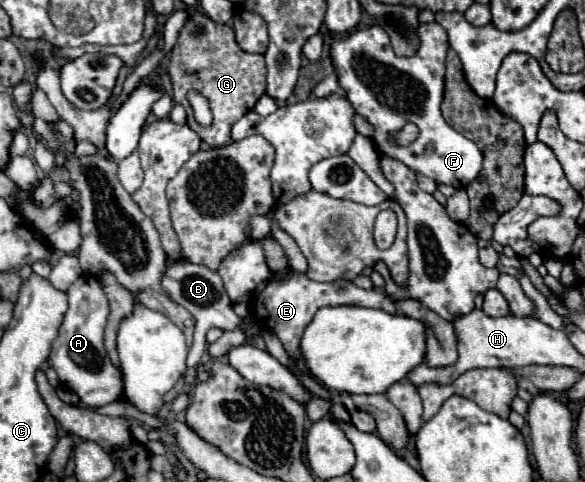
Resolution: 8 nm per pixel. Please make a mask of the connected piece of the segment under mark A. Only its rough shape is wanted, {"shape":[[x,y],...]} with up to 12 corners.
{"shape":[[94,276],[66,294],[48,362],[88,408],[118,400],[104,350],[108,300]]}

